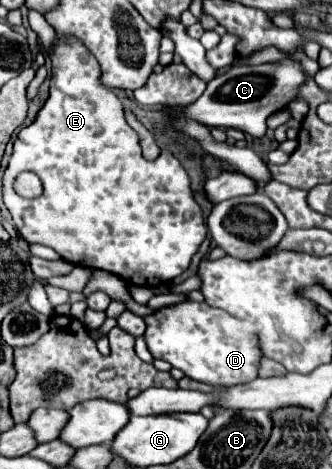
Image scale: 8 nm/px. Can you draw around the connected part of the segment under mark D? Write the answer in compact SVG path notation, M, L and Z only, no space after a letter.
M180 302L172 306L158 308L154 314L144 316L146 322L146 346L154 358L170 362L174 368L182 370L188 378L210 384L210 386L236 386L246 384L258 376L258 366L262 360L262 350L258 346L256 328L250 322L238 320L220 308L212 308L206 302Z

